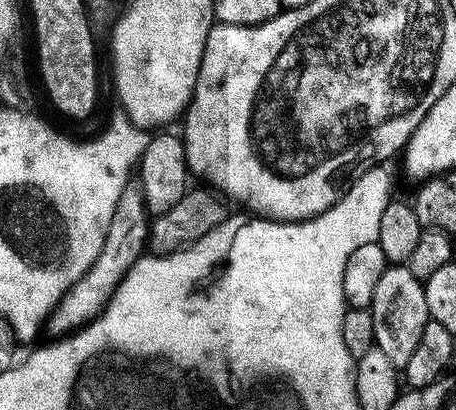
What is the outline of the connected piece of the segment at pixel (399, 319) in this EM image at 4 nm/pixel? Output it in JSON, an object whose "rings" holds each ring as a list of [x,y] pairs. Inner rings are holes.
{"rings":[[[392,264],[382,272],[378,288],[374,288],[374,300],[371,307],[374,320],[375,349],[380,350],[389,359],[390,364],[403,368],[406,360],[414,353],[414,348],[422,336],[422,328],[430,321],[426,308],[426,292],[421,279],[410,272],[407,265]]]}

